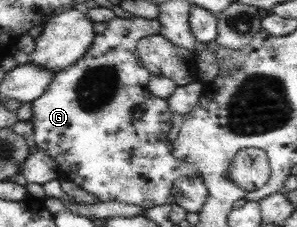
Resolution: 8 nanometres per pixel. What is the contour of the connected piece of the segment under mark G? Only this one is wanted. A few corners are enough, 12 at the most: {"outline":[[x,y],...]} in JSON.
{"outline":[[159,21],[94,23],[32,102],[37,147],[102,202],[174,204],[200,176],[137,44]]}

